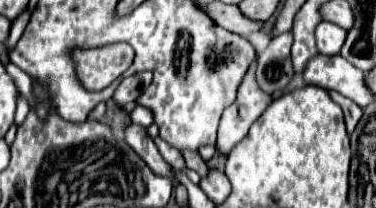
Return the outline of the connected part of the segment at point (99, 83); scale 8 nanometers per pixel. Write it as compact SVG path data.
M126 43L106 45L90 51L74 51L74 69L82 87L100 91L118 79L132 63L132 47Z

